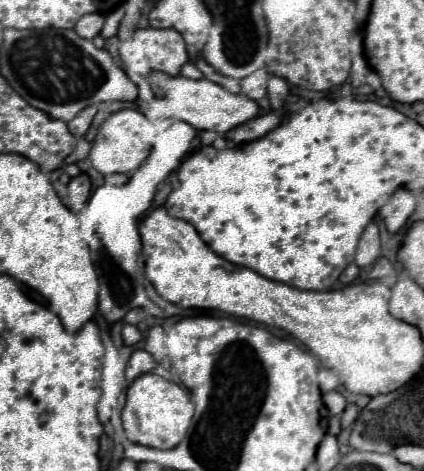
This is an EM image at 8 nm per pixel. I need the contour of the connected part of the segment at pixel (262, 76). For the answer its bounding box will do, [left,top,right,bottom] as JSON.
[240,70,268,100]

